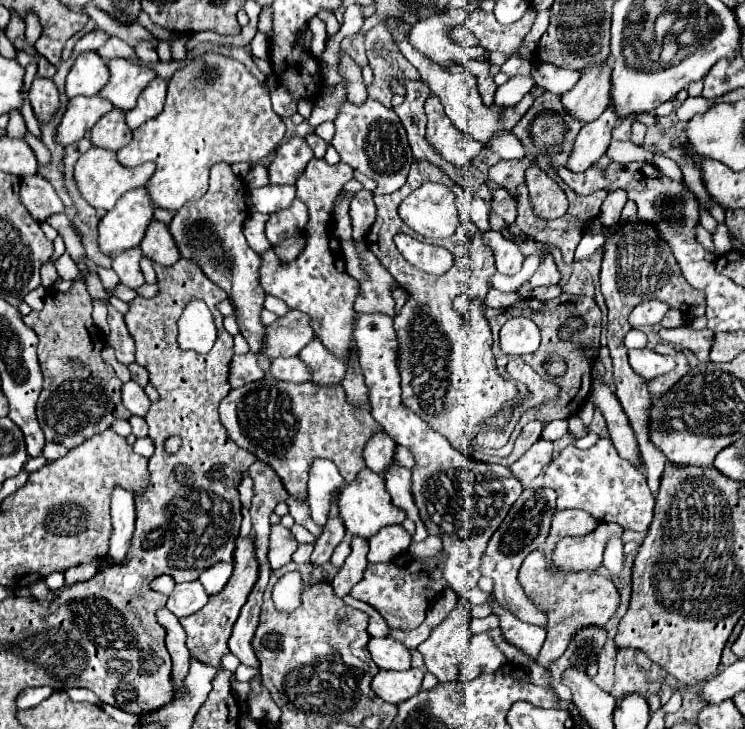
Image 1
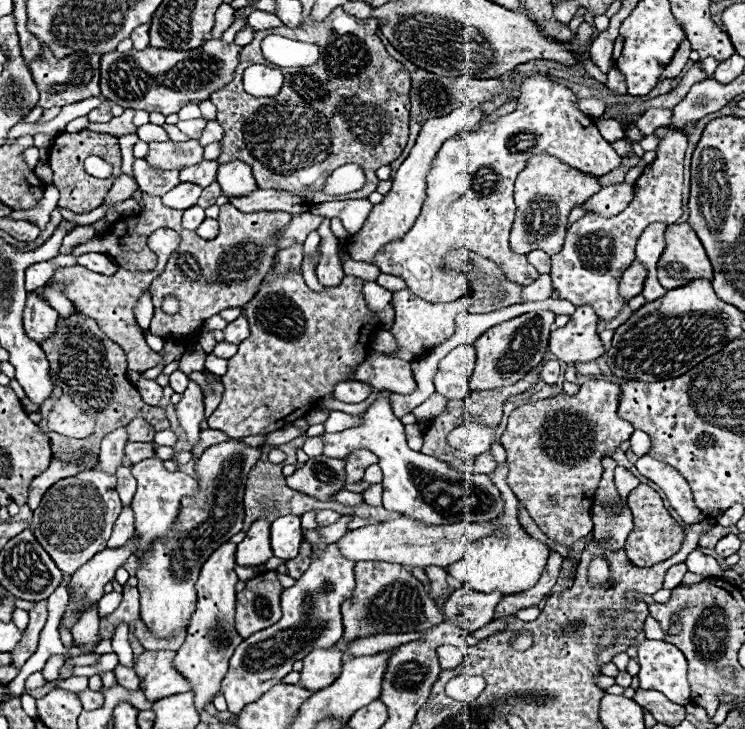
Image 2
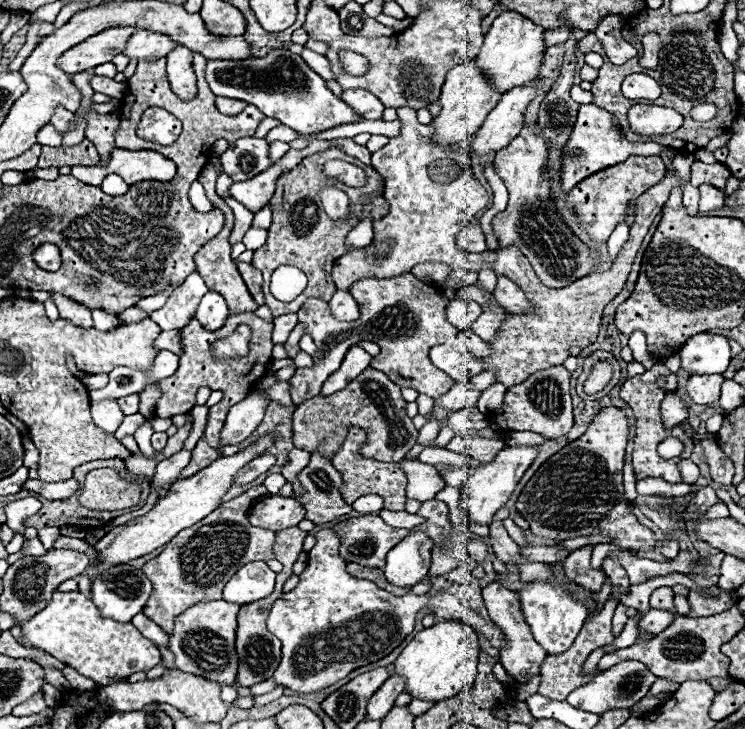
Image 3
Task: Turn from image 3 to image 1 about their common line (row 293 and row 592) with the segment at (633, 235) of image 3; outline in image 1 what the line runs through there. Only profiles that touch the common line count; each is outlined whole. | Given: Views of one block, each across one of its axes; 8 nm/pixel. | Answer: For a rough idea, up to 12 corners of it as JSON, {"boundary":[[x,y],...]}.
{"boundary":[[542,550],[518,582],[548,616],[536,662],[550,668],[584,624],[604,626],[620,604],[596,572],[546,570]]}

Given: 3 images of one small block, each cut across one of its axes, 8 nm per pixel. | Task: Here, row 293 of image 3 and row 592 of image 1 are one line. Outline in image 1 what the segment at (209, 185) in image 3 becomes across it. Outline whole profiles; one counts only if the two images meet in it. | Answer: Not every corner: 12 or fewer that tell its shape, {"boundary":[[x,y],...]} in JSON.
{"boundary":[[238,538],[234,572],[208,604],[182,618],[186,646],[220,666],[256,582],[252,538]]}

